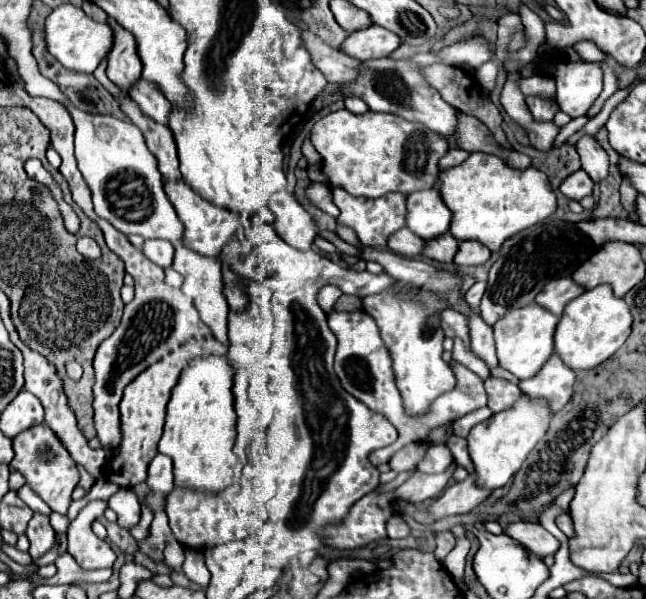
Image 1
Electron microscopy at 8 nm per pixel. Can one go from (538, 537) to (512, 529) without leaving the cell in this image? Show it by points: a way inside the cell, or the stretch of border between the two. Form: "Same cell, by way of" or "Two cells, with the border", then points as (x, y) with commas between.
Same cell, by way of (525, 534)

